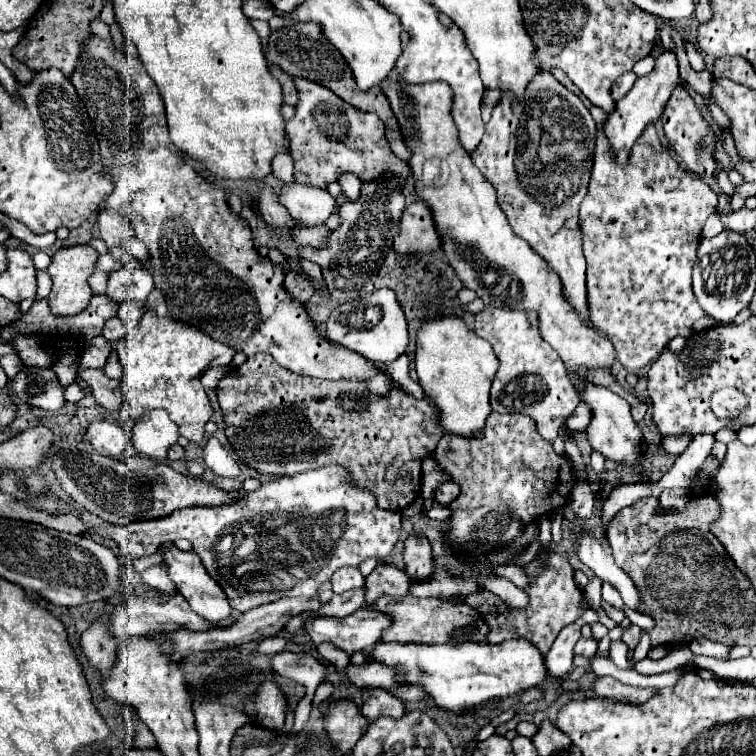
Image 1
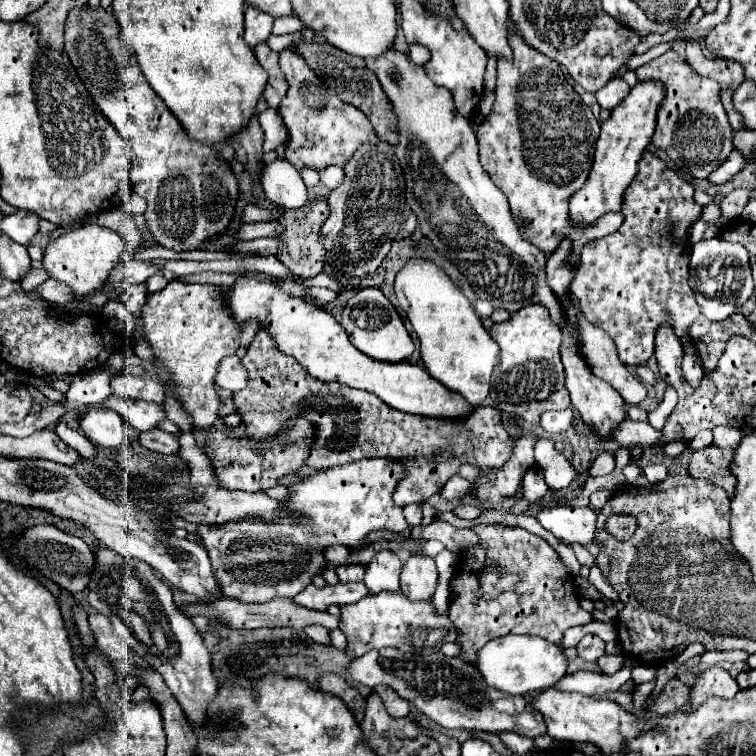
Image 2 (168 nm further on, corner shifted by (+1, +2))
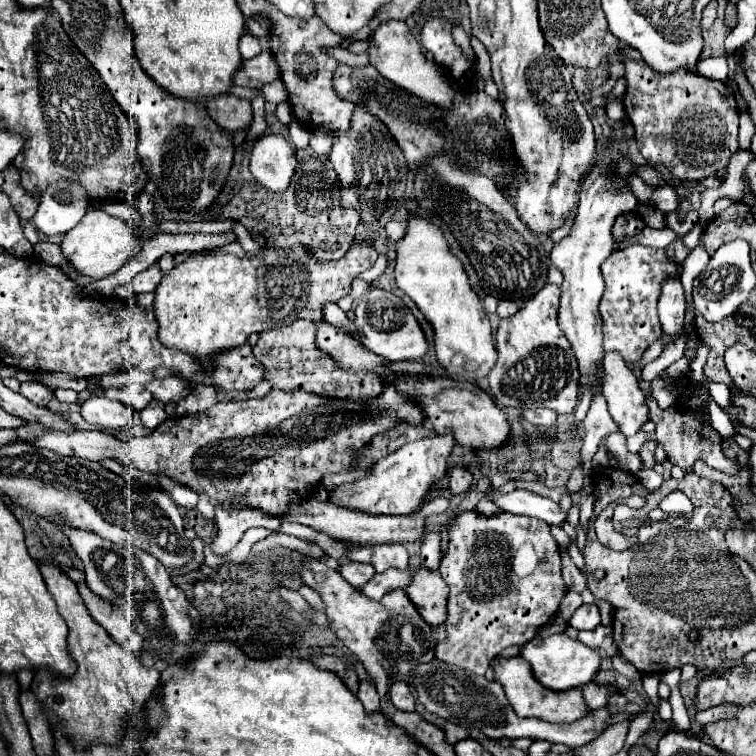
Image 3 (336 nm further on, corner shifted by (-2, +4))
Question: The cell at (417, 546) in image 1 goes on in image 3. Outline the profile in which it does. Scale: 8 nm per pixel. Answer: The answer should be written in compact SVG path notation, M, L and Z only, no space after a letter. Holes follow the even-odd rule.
M425 568L415 570L413 584L405 590L415 608L419 610L421 618L431 626L437 628L447 618L447 584L445 580L435 574L427 572Z

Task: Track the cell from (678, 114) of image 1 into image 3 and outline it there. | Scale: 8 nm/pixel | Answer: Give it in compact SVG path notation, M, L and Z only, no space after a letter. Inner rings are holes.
M621 60L625 66L627 92L623 96L623 106L627 118L635 126L635 140L643 158L655 166L663 164L679 180L699 180L713 176L717 170L725 168L731 154L737 152L737 130L739 130L739 112L733 90L725 82L709 80L699 74L675 72L671 76L655 76L643 60Z

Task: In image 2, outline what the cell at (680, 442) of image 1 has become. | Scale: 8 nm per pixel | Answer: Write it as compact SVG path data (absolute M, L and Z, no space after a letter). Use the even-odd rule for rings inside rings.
M628 418L628 422L624 422L624 426L616 432L616 442L620 442L622 446L656 446L662 442L662 430L656 430L654 426L650 426L650 422L634 422Z

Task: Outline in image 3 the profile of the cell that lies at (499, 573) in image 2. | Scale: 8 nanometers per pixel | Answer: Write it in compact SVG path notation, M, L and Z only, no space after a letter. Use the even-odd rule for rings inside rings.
M461 512L457 514L457 518L447 526L447 532L449 532L449 550L445 554L445 558L441 560L441 576L443 580L447 582L449 586L449 602L447 602L447 620L445 620L445 628L447 628L447 636L445 640L441 640L437 646L435 646L435 658L443 660L445 664L451 664L451 666L459 666L471 674L477 674L477 676L483 676L489 668L489 662L493 656L497 656L499 652L503 652L505 648L509 646L523 646L527 644L537 632L541 626L545 626L559 610L559 604L567 592L567 586L561 578L561 558L559 558L559 546L555 542L555 538L551 536L549 532L549 524L543 522L543 520L535 520L531 516L517 516L517 514L511 514L511 512L497 512L495 516L485 516L485 514L477 514L477 512Z

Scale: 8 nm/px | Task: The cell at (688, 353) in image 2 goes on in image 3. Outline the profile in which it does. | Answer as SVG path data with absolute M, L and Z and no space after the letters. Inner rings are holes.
M707 396L707 406L709 406L709 414L711 414L711 424L713 424L713 428L715 428L723 438L733 438L733 436L737 434L735 426L731 424L729 416L717 406L717 402L715 402L711 396Z

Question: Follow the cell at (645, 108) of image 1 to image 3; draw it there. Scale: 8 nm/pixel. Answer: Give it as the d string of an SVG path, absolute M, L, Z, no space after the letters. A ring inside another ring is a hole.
M607 154L601 158L599 166L587 176L583 190L579 192L579 208L577 216L571 228L571 234L557 242L551 250L551 264L561 270L563 284L561 284L561 308L559 308L559 326L563 328L567 340L571 340L575 348L575 356L579 360L581 368L581 386L591 384L595 388L597 380L597 364L603 356L603 334L601 334L601 316L599 316L599 300L603 296L603 276L601 276L601 264L605 258L611 256L615 240L611 236L611 228L615 224L615 218L619 212L633 210L639 202L631 194L627 182L623 176L607 176L607 168L615 164L619 172L627 172L627 176L633 172L633 164L625 158L619 158L617 154Z

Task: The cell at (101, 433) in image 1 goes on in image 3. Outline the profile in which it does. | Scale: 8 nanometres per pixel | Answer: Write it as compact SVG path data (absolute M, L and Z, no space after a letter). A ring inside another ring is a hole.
M91 396L81 404L81 416L93 428L123 430L131 420L133 410L119 400L109 400L105 396Z

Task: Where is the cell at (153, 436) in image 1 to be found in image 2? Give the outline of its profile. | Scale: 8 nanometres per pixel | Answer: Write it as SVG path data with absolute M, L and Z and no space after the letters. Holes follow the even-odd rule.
M106 398L104 402L108 408L114 408L116 412L120 412L136 432L148 432L152 428L158 428L160 422L166 420L166 412L164 412L164 404L156 404L156 402L120 402L120 398Z

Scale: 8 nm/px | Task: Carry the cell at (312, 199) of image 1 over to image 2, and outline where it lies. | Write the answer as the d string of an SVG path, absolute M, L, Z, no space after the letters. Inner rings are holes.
M274 160L266 164L262 174L262 190L272 204L298 210L310 202L308 190L300 172L294 166L288 166L284 160Z

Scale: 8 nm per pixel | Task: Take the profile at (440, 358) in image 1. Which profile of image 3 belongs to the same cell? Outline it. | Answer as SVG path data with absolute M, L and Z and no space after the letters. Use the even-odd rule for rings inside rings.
M409 212L407 230L405 230L403 238L395 242L395 252L397 252L397 256L395 256L397 286L419 306L419 310L425 314L425 318L433 324L433 328L435 328L435 354L437 354L439 364L451 376L469 378L469 380L485 378L487 372L493 368L493 364L497 360L495 344L493 344L493 338L491 338L489 318L483 310L483 304L481 304L479 296L473 292L473 288L469 284L469 276L465 274L465 268L463 268L461 260L451 254L449 242L443 236L441 228L437 224L433 224L431 220L425 220L421 216L417 216L415 212Z

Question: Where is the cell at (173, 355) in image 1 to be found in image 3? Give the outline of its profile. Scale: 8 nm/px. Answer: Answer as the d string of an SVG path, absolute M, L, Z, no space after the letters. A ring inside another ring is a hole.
M355 240L347 250L347 256L339 260L315 260L311 252L303 246L285 248L261 248L259 258L245 254L243 258L235 254L215 254L211 248L195 252L185 260L177 262L173 270L163 276L159 288L155 290L153 310L159 322L159 340L167 348L179 348L201 362L207 362L213 352L237 348L247 342L251 332L263 332L279 326L287 326L297 318L309 318L313 322L323 320L325 304L339 302L349 294L351 282L363 270L371 268L377 260L377 250L365 240Z

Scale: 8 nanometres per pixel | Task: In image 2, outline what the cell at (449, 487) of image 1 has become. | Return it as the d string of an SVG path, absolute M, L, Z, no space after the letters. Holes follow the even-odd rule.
M452 476L444 484L444 488L440 490L440 496L444 500L462 500L468 494L468 490L470 490L470 482L468 480L464 480L460 476Z

